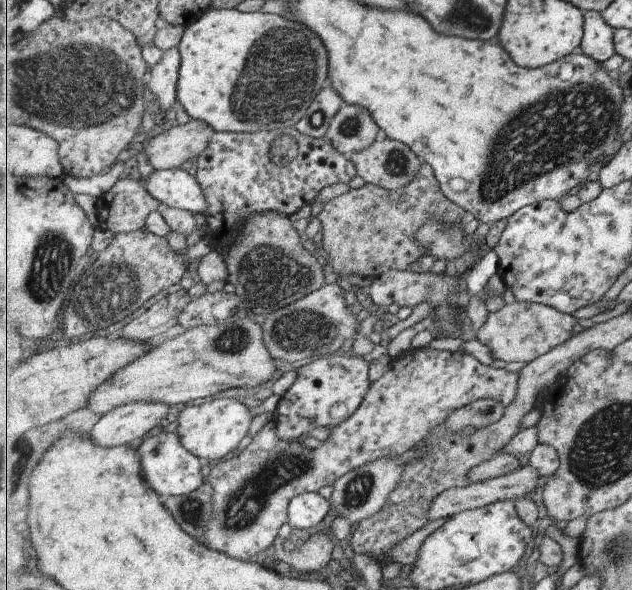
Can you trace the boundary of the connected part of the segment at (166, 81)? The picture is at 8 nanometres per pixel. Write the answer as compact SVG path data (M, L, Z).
M178 46L164 51L159 63L152 66L148 77L148 88L151 91L152 98L157 99L156 102L164 114L167 110L172 110L177 101L181 62L182 55Z

